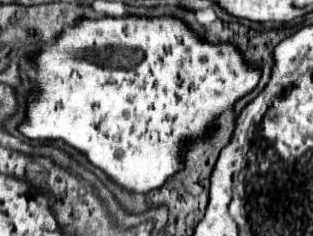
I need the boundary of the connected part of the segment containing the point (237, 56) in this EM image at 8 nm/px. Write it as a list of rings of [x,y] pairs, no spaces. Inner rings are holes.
[[[124,16],[124,18],[100,18],[100,20],[78,20],[72,28],[68,28],[68,30],[64,30],[64,36],[60,36],[58,38],[58,42],[56,44],[50,44],[50,46],[46,46],[46,50],[48,50],[48,58],[44,60],[44,62],[20,62],[22,58],[18,58],[18,66],[20,74],[24,76],[28,76],[28,79],[32,83],[31,94],[27,98],[27,111],[25,120],[18,126],[18,130],[21,134],[24,134],[24,137],[31,140],[64,140],[66,144],[70,144],[72,148],[76,148],[76,150],[80,150],[80,152],[84,152],[86,156],[88,156],[88,160],[94,164],[94,166],[98,166],[98,168],[102,168],[116,184],[120,184],[120,186],[124,186],[126,190],[130,190],[130,192],[150,192],[150,190],[154,190],[154,188],[160,188],[164,182],[166,182],[166,178],[170,178],[174,172],[178,172],[178,170],[182,170],[182,154],[188,150],[188,146],[196,140],[196,138],[202,138],[204,136],[204,130],[206,128],[210,128],[212,126],[212,122],[216,122],[218,120],[218,116],[228,108],[228,106],[232,106],[238,98],[242,98],[242,96],[246,96],[248,92],[252,92],[254,88],[256,88],[256,84],[258,84],[258,80],[260,80],[260,70],[254,70],[254,68],[250,68],[246,62],[244,62],[244,58],[242,58],[242,54],[238,52],[238,48],[236,46],[232,46],[232,44],[208,44],[208,42],[204,42],[204,40],[200,40],[182,20],[178,20],[178,18],[134,18],[134,16]]]

